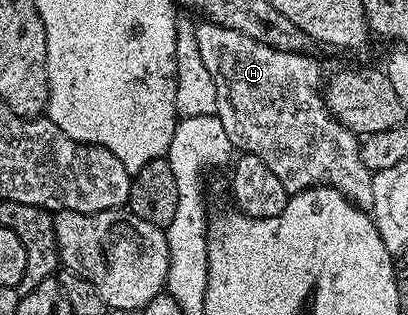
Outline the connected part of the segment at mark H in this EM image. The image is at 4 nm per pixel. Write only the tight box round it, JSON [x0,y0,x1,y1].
[196,19,373,210]

